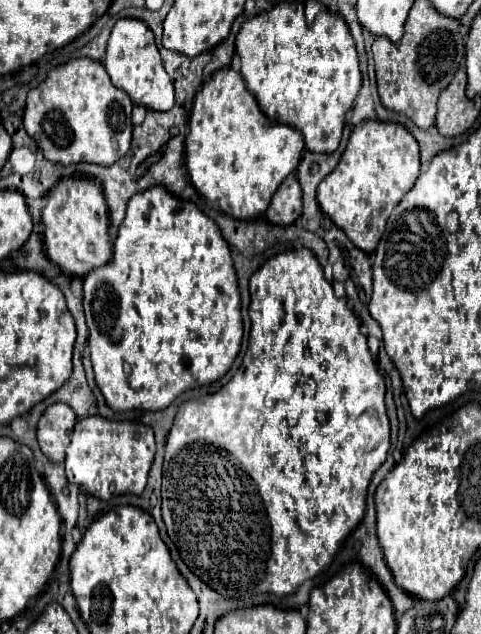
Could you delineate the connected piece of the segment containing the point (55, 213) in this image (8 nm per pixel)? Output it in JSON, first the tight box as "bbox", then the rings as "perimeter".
{"bbox":[41,178,113,276],"perimeter":[[[61,178],[47,192],[45,200],[41,222],[45,226],[43,242],[47,256],[69,276],[85,276],[93,268],[107,264],[113,248],[109,242],[109,212],[101,186],[93,180]]]}

